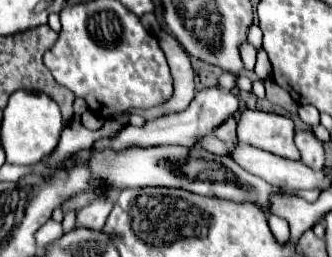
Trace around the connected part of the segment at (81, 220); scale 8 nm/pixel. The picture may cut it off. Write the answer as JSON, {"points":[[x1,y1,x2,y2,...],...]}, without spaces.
{"points":[[98,199,98,203,92,203,90,207,78,211,74,227,76,229,86,227,86,229,92,229,92,231,102,229,106,215,110,213,110,207,112,207,112,199]]}

